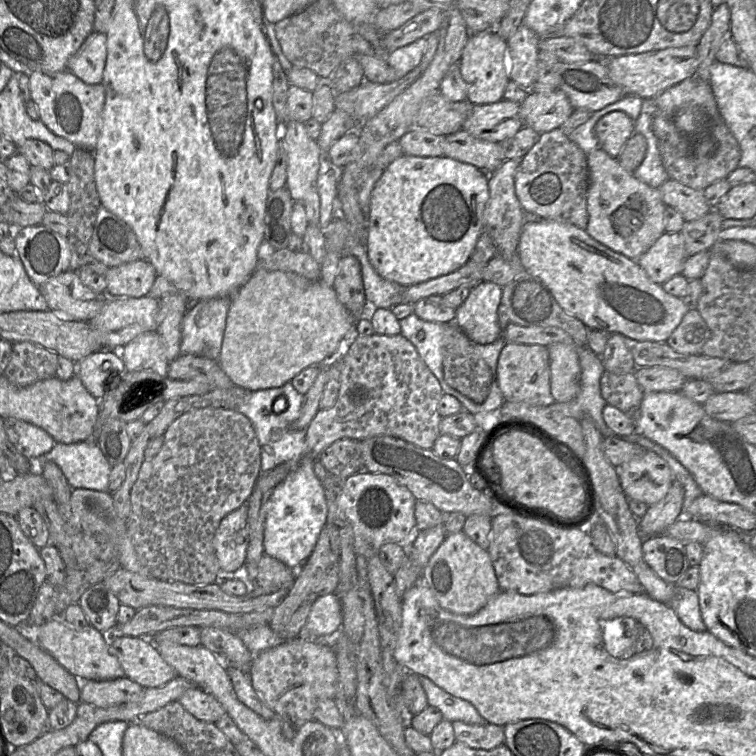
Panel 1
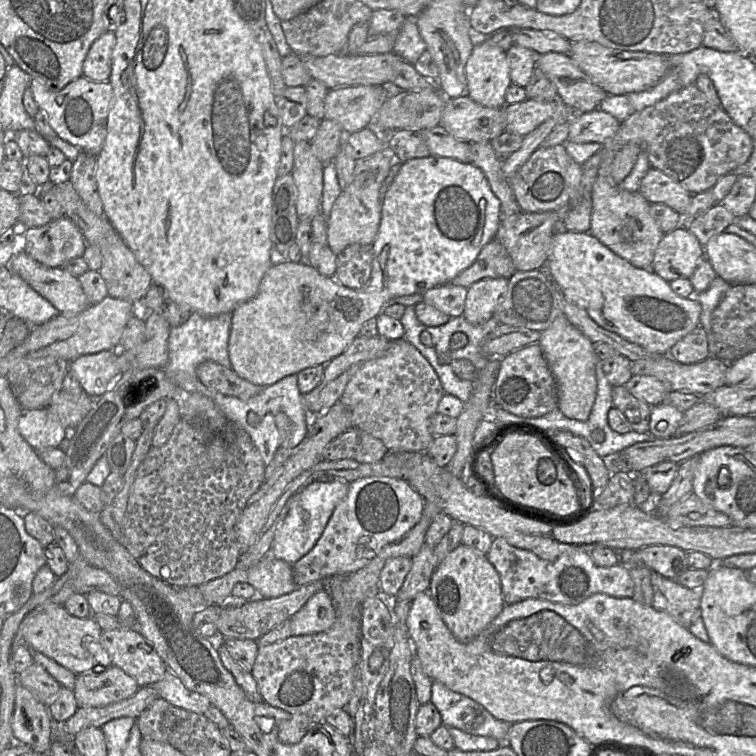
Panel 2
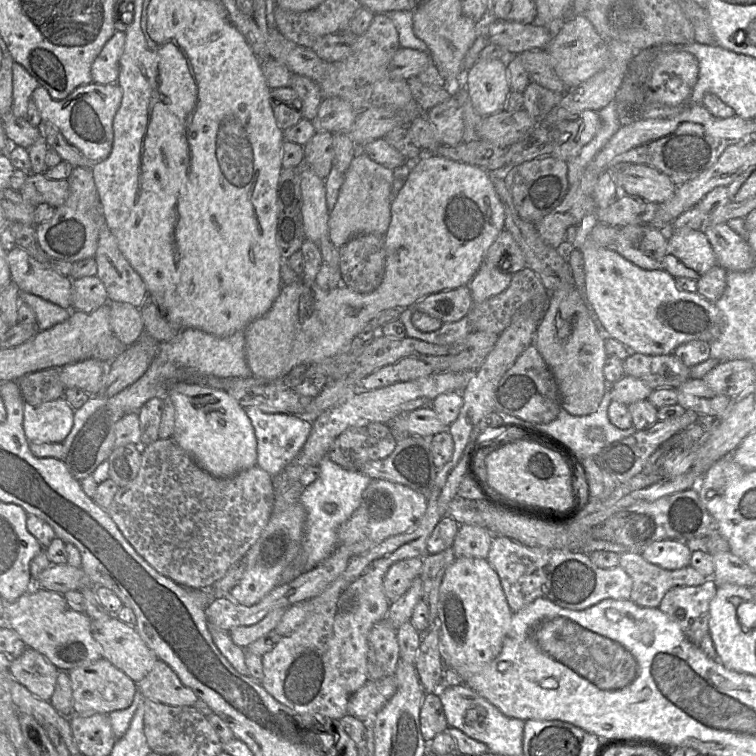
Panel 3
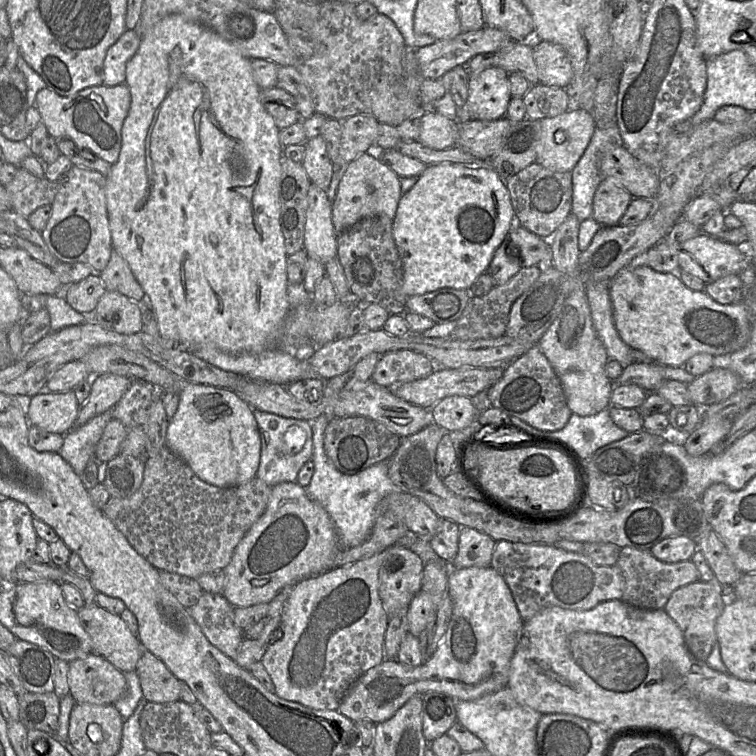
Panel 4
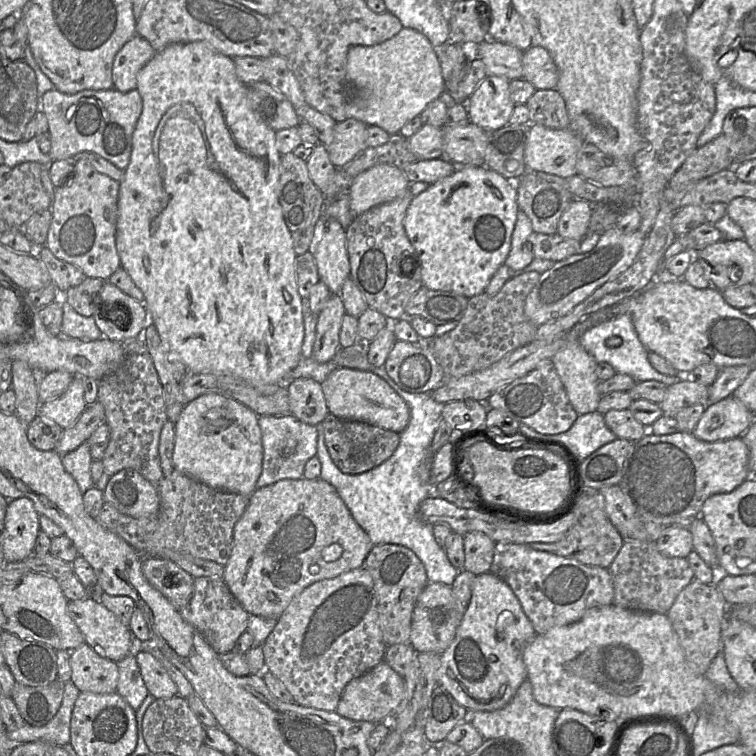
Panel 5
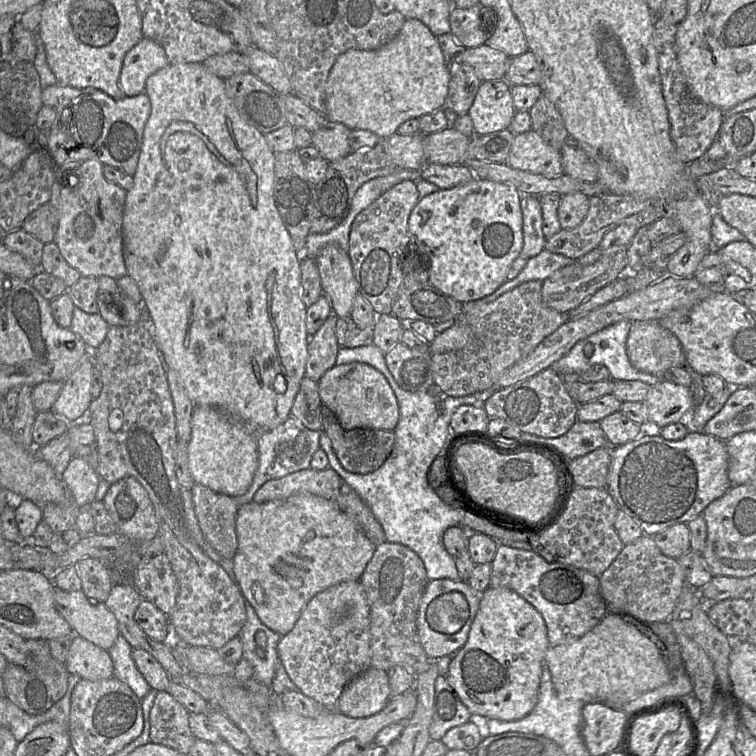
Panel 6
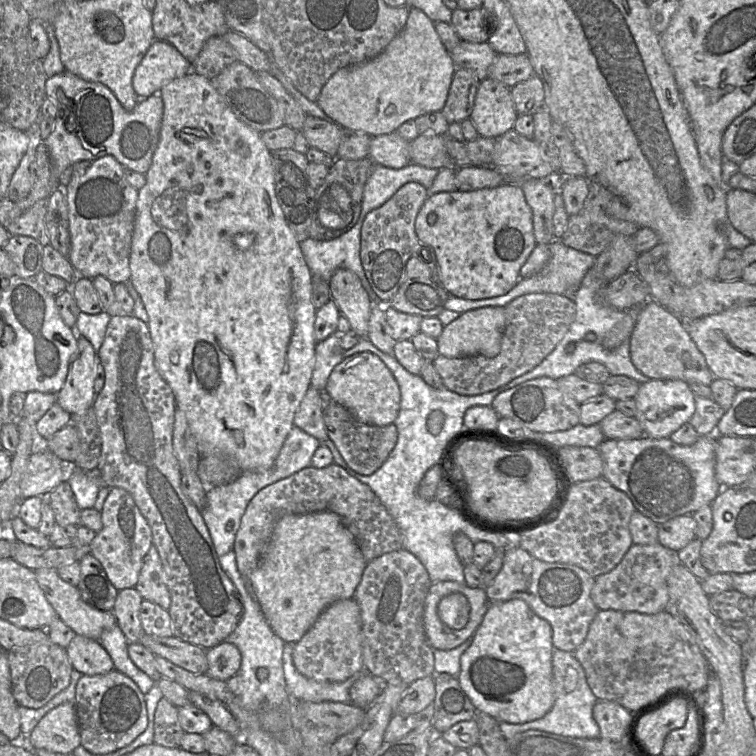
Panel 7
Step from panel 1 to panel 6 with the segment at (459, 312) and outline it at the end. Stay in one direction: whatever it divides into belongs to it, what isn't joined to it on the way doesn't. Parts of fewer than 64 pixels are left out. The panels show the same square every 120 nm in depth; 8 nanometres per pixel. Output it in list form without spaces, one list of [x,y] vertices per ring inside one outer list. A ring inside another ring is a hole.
[[[521,193],[520,208],[522,213],[523,245],[519,256],[531,258],[543,249],[546,238],[542,232],[542,211],[539,195]]]

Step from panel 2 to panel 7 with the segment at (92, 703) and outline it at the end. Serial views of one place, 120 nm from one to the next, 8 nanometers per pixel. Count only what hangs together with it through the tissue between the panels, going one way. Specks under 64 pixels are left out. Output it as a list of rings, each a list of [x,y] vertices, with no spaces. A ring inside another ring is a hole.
[[[76,634],[66,651],[73,669],[83,675],[103,675],[114,669],[110,655],[98,640]]]

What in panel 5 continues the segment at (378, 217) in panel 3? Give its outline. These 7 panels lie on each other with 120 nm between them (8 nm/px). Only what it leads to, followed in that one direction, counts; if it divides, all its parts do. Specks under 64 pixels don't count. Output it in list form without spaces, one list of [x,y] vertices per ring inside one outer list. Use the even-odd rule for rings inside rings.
[[[377,164],[358,174],[348,189],[350,211],[357,217],[367,210],[392,201],[409,188],[401,168]]]

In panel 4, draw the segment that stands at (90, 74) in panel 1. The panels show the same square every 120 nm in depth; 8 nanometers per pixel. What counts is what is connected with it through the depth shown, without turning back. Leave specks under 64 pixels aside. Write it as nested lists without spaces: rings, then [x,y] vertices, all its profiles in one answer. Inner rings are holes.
[[[126,30],[107,50],[103,63],[104,86],[125,84],[126,64],[135,55],[140,45],[141,35],[136,30]]]

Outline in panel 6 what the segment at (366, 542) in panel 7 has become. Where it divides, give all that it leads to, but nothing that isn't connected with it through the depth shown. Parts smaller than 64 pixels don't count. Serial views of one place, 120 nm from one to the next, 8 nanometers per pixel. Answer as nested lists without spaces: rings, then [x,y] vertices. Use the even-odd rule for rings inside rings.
[[[310,468],[289,474],[280,479],[270,480],[264,483],[254,494],[253,502],[265,503],[273,500],[281,500],[297,494],[309,493],[325,498],[334,504],[362,529],[367,538],[375,545],[386,542],[386,536],[381,524],[377,521],[367,504],[359,495],[343,480],[339,474],[331,468],[315,471]]]

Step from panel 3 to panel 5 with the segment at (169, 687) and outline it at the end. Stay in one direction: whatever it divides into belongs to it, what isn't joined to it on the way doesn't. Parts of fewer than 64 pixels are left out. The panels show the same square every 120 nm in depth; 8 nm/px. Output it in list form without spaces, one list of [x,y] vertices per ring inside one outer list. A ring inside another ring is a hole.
[[[149,651],[137,652],[136,661],[150,695],[155,699],[171,698],[178,689],[162,663]]]

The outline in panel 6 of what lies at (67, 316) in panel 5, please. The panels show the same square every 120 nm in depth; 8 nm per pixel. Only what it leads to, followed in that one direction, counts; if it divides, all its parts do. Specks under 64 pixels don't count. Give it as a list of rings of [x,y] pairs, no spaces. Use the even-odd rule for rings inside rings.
[[[74,307],[72,321],[69,330],[78,336],[88,347],[96,350],[104,341],[109,325],[97,314],[87,314]]]

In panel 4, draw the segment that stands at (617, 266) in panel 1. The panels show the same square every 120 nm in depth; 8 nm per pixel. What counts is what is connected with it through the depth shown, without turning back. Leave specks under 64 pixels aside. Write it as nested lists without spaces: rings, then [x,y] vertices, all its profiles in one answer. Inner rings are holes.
[[[636,262],[609,279],[607,286],[620,338],[655,363],[682,367],[695,354],[732,353],[742,349],[749,340],[751,319],[744,301],[720,304],[704,290],[693,291],[686,287],[678,273],[657,272]]]

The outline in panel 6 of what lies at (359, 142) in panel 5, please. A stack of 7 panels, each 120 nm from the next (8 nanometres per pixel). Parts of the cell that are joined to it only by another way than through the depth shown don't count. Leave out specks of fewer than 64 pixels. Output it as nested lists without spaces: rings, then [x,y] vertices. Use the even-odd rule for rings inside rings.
[[[326,120],[325,123],[312,133],[312,145],[328,162],[341,159],[350,153],[350,129],[340,122]]]

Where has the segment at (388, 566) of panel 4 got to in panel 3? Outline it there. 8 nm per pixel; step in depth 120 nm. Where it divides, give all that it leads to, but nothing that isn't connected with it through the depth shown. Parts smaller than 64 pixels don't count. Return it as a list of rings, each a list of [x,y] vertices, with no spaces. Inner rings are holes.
[[[414,557],[403,559],[392,564],[387,570],[383,579],[384,593],[390,603],[398,600],[410,588],[413,580],[421,575],[423,567],[423,558]]]

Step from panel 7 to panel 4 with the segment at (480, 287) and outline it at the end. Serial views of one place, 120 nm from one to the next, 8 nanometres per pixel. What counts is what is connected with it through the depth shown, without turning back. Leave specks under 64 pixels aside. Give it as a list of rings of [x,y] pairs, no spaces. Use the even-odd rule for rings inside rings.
[[[443,162],[427,165],[425,170],[417,177],[416,183],[402,194],[396,214],[393,218],[392,234],[402,262],[402,293],[407,297],[423,295],[439,289],[469,290],[475,280],[486,272],[494,251],[508,235],[515,224],[514,211],[511,205],[509,192],[505,181],[488,165],[466,165],[464,163]]]

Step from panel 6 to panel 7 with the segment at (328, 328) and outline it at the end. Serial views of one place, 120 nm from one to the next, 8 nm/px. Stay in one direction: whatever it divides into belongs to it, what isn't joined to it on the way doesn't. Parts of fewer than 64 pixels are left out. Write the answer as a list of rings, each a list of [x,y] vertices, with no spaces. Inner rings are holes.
[[[339,331],[316,343],[310,386],[319,391],[324,390],[333,368],[343,359],[344,349],[341,346],[341,333]]]

